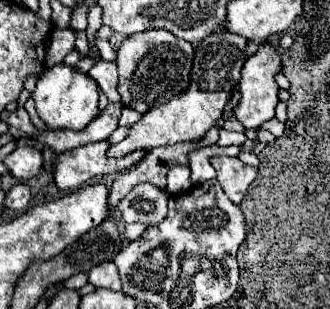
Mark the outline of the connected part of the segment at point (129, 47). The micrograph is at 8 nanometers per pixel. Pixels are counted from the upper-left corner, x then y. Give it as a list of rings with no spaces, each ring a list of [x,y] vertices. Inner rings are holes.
[[[152,29],[146,33],[138,33],[128,37],[118,49],[118,93],[122,105],[146,113],[152,107],[172,101],[180,93],[184,93],[190,85],[190,69],[192,69],[194,49],[188,41],[182,41],[162,29]]]

